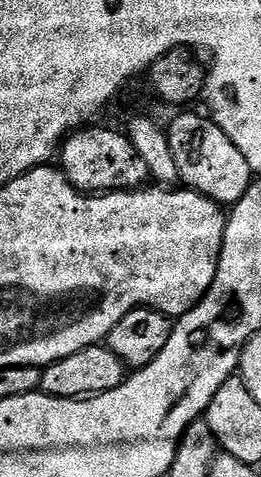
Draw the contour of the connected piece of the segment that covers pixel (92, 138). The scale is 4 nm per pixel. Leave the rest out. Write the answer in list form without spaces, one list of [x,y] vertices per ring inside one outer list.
[[[85,126],[74,131],[60,145],[59,168],[69,180],[69,185],[86,194],[137,190],[148,185],[151,177],[147,162],[143,162],[139,150],[131,146],[128,135],[124,131],[116,132],[113,128],[93,127]]]

